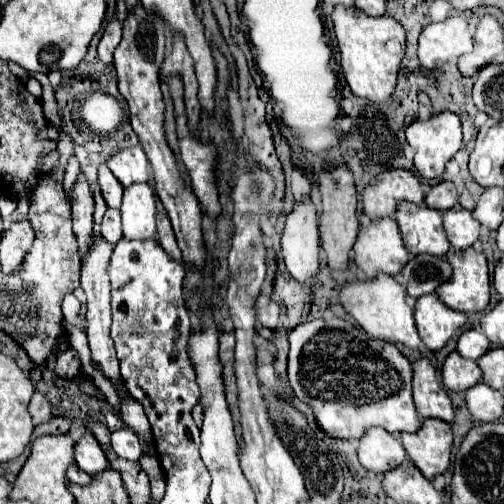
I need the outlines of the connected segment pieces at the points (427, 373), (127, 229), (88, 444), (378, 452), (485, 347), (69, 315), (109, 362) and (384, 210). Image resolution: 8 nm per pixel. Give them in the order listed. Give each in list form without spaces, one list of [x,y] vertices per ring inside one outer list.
[[[418,360],[412,364],[414,380],[414,404],[422,418],[440,418],[446,422],[454,422],[454,406],[446,392],[446,388],[438,382],[436,368],[426,360]]]
[[[142,182],[124,190],[122,228],[126,240],[156,240],[156,198],[154,190]]]
[[[86,432],[76,442],[76,464],[80,470],[84,470],[90,476],[96,476],[108,468],[108,460],[104,456],[104,450],[100,448],[100,444],[96,442],[96,438],[90,432]]]
[[[370,428],[358,442],[358,458],[366,470],[384,474],[402,464],[406,452],[398,436],[392,436],[382,428]]]
[[[468,330],[458,338],[458,348],[456,348],[464,358],[470,360],[478,360],[482,354],[486,354],[490,350],[490,340],[478,330]]]
[[[68,294],[62,302],[62,314],[64,318],[70,322],[70,324],[76,324],[76,318],[78,318],[78,312],[80,312],[82,304],[76,300],[74,294]]]
[[[96,238],[94,240],[94,248],[88,252],[88,256],[84,258],[86,262],[82,264],[82,276],[80,276],[80,286],[88,296],[86,302],[86,336],[88,336],[88,344],[90,344],[90,352],[92,352],[92,360],[98,364],[98,370],[118,388],[126,388],[122,376],[120,376],[120,368],[118,368],[118,358],[116,358],[116,350],[114,350],[114,342],[110,338],[110,278],[106,274],[108,262],[110,262],[110,254],[112,254],[112,244],[108,244],[104,238]]]
[[[388,170],[382,172],[372,184],[364,188],[362,204],[366,218],[382,220],[392,218],[400,202],[424,204],[424,192],[420,180],[408,170]]]

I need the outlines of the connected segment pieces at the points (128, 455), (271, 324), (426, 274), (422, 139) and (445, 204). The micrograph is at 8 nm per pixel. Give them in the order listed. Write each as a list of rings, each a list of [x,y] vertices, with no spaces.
[[[120,428],[120,430],[112,432],[110,444],[112,444],[114,452],[116,452],[120,458],[126,458],[126,460],[138,462],[138,458],[142,456],[140,440],[138,440],[138,436],[136,436],[130,428]]]
[[[260,296],[258,302],[256,302],[256,312],[258,312],[258,320],[270,328],[270,330],[276,330],[278,326],[278,320],[280,320],[280,306],[274,298],[268,298],[268,296]]]
[[[418,254],[402,270],[402,282],[412,298],[420,298],[422,294],[432,294],[444,284],[450,278],[450,272],[452,268],[446,256]]]
[[[440,112],[434,114],[430,120],[422,122],[416,120],[406,128],[406,140],[408,144],[416,150],[414,154],[414,166],[418,174],[426,180],[440,178],[444,174],[446,162],[460,150],[462,146],[462,128],[460,128],[460,118],[454,112]]]
[[[440,182],[440,184],[432,186],[432,190],[426,196],[426,204],[440,212],[450,210],[456,202],[458,202],[458,192],[452,182]]]

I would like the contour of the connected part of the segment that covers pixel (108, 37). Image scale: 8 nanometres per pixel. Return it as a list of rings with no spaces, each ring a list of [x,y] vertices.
[[[114,20],[108,24],[108,28],[106,28],[106,32],[98,44],[98,56],[100,56],[102,64],[112,66],[112,62],[114,62],[112,54],[114,54],[116,46],[120,44],[120,40],[122,40],[122,24],[118,20]]]

